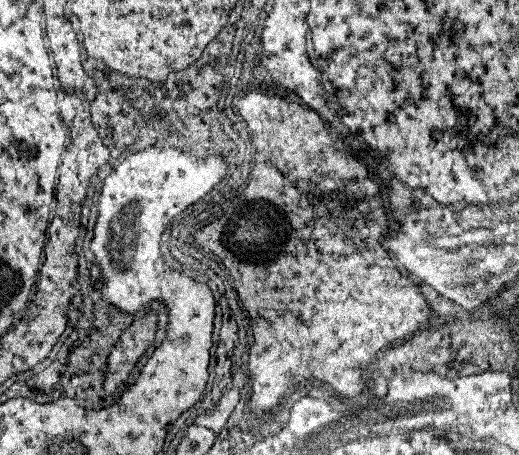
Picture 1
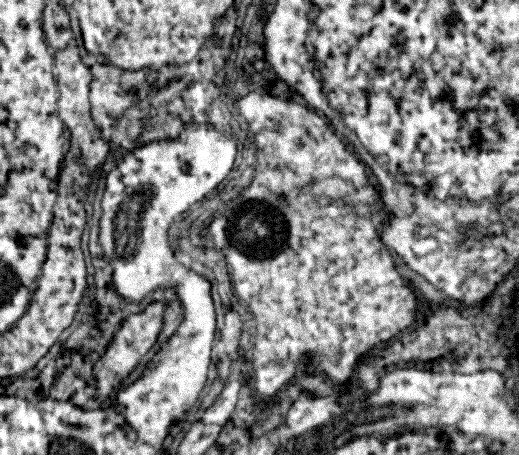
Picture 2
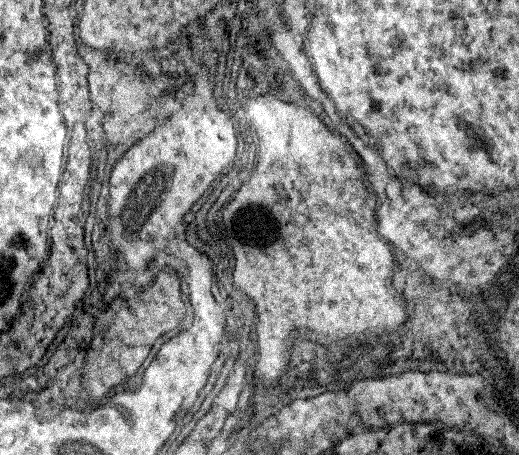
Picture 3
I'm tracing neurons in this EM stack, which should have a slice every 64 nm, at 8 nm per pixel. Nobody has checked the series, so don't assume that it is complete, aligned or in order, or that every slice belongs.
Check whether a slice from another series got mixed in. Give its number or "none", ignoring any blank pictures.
none

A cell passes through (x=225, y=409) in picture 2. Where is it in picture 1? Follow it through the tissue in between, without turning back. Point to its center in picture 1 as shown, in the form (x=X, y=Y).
(x=215, y=418)

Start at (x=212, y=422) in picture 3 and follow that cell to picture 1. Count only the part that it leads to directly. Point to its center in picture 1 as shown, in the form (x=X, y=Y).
(x=198, y=441)

